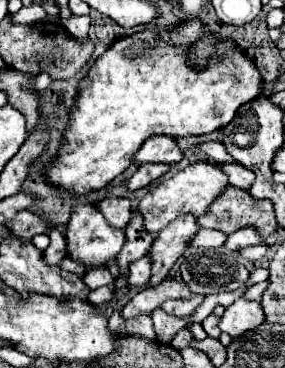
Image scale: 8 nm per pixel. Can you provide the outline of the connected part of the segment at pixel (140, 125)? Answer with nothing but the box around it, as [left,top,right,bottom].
[46,19,262,195]

